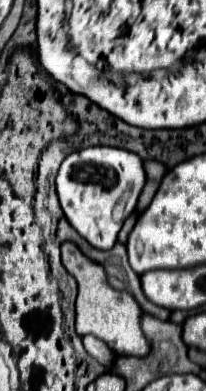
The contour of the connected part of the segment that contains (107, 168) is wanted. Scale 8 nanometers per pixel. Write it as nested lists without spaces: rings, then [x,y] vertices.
[[[86,147],[70,153],[56,175],[60,207],[70,225],[96,249],[112,249],[122,223],[112,219],[112,209],[126,187],[132,185],[132,201],[144,187],[144,165],[138,155],[118,147]]]

